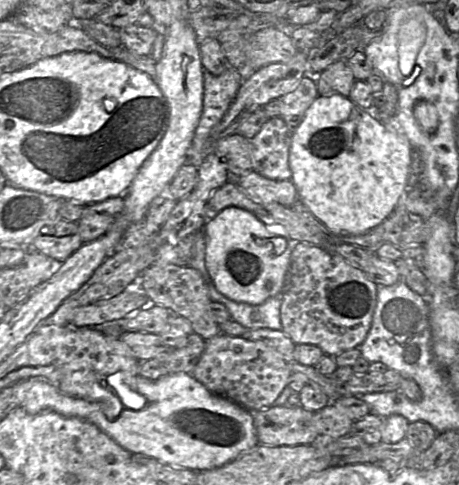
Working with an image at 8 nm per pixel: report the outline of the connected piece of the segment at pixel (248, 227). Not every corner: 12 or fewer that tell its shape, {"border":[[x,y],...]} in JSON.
{"border":[[227,207],[204,228],[221,294],[260,305],[282,294],[299,243]]}

